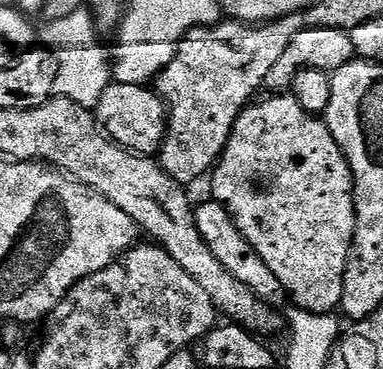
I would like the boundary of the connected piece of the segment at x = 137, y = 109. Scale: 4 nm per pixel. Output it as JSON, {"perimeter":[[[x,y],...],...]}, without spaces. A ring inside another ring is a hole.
{"perimeter":[[[112,81],[99,98],[97,121],[112,142],[144,156],[158,155],[167,137],[167,104],[154,89]]]}

